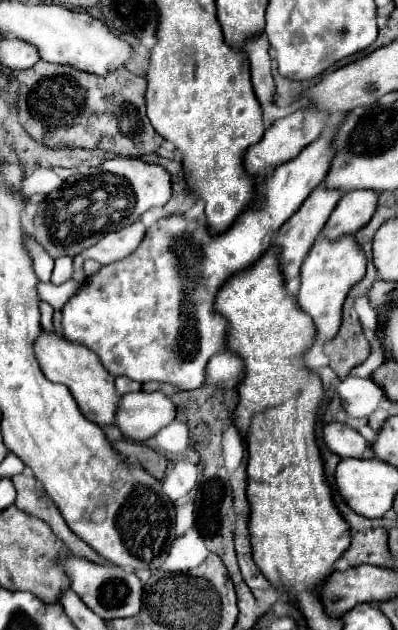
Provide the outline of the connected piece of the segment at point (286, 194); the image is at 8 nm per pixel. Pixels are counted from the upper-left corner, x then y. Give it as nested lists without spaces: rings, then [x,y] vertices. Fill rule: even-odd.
[[[325,132],[315,142],[305,146],[299,156],[277,166],[273,176],[265,178],[259,184],[259,200],[247,212],[243,212],[227,232],[219,236],[211,236],[205,224],[189,222],[183,216],[167,216],[155,222],[131,256],[101,266],[101,270],[95,276],[87,278],[85,286],[63,306],[63,336],[93,350],[107,372],[111,372],[113,376],[127,376],[141,384],[149,380],[171,382],[179,386],[179,390],[195,390],[203,386],[205,366],[209,358],[225,346],[227,320],[213,312],[217,290],[229,276],[255,264],[255,260],[259,260],[259,256],[271,246],[273,232],[279,230],[281,224],[303,204],[311,190],[325,180],[327,168],[331,168],[331,156],[335,156],[333,132]],[[189,302],[193,304],[191,314],[195,320],[189,328],[185,328],[183,308]]]

